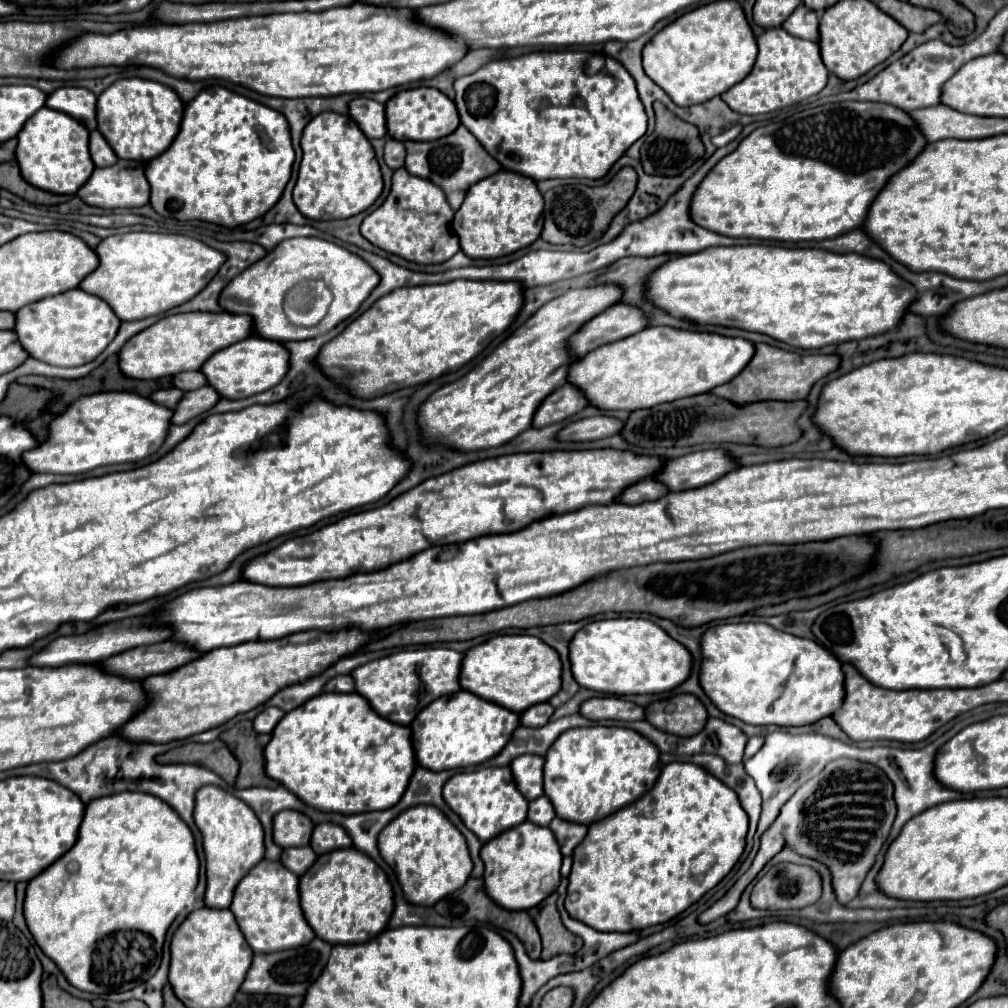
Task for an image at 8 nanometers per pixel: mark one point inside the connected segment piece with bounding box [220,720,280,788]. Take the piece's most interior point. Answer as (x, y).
(244, 743)

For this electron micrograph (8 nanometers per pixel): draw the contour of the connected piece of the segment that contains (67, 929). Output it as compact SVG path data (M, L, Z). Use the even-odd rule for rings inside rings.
M120 792L120 794L96 798L86 806L86 816L82 820L78 840L70 848L70 852L66 852L60 860L56 860L40 876L36 876L32 882L28 882L26 902L24 902L26 924L32 932L32 936L36 938L38 946L44 950L44 954L56 962L56 966L64 972L68 982L72 986L76 986L78 990L94 992L94 994L112 994L112 992L132 990L132 988L136 988L136 984L144 984L144 980L148 980L150 976L156 974L156 968L160 966L160 960L162 960L162 946L164 946L164 938L166 938L170 924L174 922L176 914L180 910L184 910L188 904L192 904L192 900L194 900L194 888L198 884L198 866L200 866L200 862L198 862L198 854L194 848L194 836L192 836L190 828L160 798L156 798L152 794L144 794L144 792Z

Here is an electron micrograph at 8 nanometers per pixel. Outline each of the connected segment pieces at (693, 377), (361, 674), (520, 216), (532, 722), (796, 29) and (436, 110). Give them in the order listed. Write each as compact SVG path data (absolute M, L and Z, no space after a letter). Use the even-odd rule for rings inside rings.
M650 326L638 334L600 346L572 364L568 382L582 388L588 402L604 410L640 410L662 402L710 392L738 376L752 360L754 342L716 332Z
M448 648L400 650L356 668L352 672L352 678L356 692L360 692L360 696L368 700L368 704L374 708L378 716L402 726L410 726L410 722L426 704L430 704L438 696L454 694L456 690L460 690L460 660L462 654Z
M500 170L480 182L476 182L454 216L454 232L460 240L460 248L470 258L496 258L512 254L530 246L542 232L544 222L544 198L540 196L536 182L510 170Z
M544 702L544 704L534 704L534 706L530 706L528 710L524 710L524 712L520 714L520 724L528 726L528 728L544 726L544 724L550 720L552 712L554 712L554 708L552 708L548 702Z
M800 4L796 8L796 12L782 24L782 28L788 28L788 34L796 36L796 38L804 38L804 40L812 40L818 42L820 34L818 34L818 14L810 12L804 4Z
M414 88L414 90L404 90L392 96L386 102L386 126L388 126L388 136L394 140L438 140L442 136L448 136L460 126L460 118L456 112L456 106L450 98L446 98L440 90L436 88Z

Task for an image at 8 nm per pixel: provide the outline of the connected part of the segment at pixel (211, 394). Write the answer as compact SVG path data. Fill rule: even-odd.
M202 386L198 390L186 392L174 410L172 424L184 424L184 422L208 412L218 400L220 400L220 394L212 386Z

